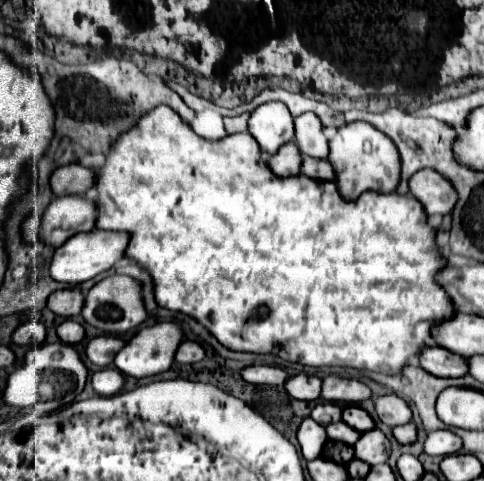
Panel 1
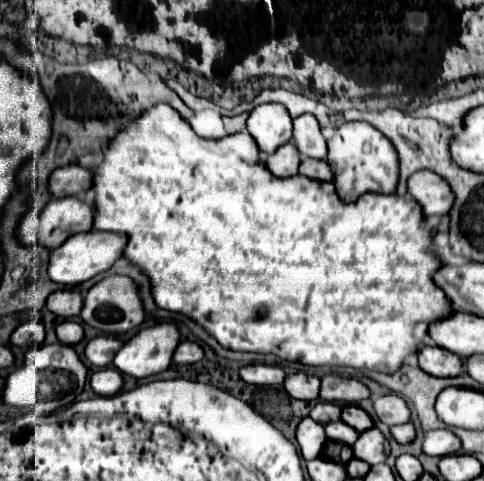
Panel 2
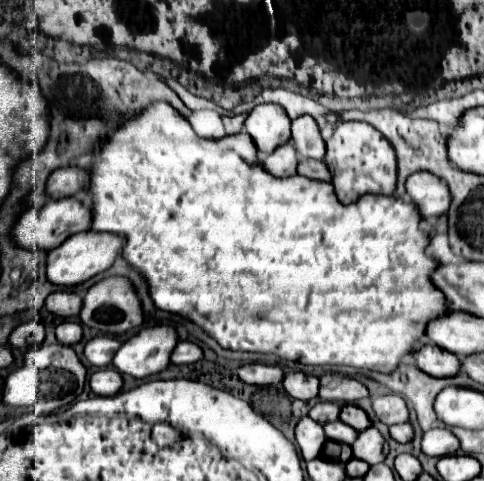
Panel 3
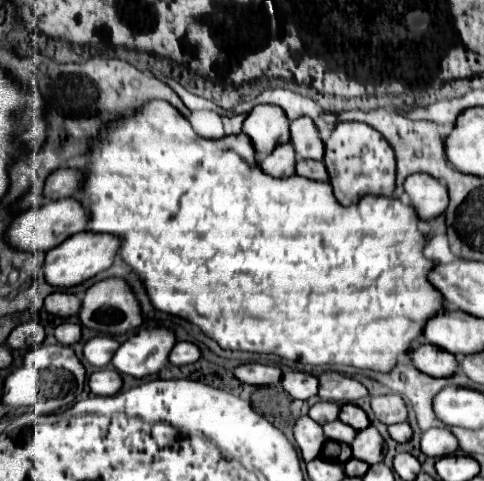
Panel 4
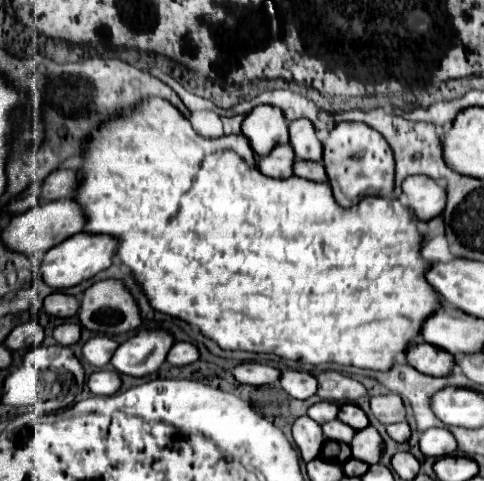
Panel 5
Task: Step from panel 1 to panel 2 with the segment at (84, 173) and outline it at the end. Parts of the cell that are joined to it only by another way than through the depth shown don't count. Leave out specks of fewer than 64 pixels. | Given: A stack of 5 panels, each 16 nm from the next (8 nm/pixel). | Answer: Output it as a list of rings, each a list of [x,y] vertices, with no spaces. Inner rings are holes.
[[[64,166],[50,174],[48,178],[48,192],[52,198],[66,198],[66,196],[78,196],[84,198],[90,190],[92,172],[80,166]]]

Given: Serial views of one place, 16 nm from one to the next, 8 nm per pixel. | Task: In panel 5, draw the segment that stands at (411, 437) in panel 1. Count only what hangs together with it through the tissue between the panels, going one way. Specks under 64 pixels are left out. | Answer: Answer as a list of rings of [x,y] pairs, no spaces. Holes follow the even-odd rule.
[[[398,422],[398,424],[388,424],[386,426],[386,432],[392,440],[396,442],[406,442],[410,438],[410,428],[406,422]]]

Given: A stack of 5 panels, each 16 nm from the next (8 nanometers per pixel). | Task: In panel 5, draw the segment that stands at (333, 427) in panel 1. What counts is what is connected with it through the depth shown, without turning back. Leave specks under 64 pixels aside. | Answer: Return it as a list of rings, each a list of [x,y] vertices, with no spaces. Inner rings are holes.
[[[336,418],[336,420],[330,420],[330,422],[326,422],[326,424],[322,424],[322,430],[324,430],[324,436],[326,436],[328,440],[346,442],[346,444],[350,444],[352,436],[356,434],[354,428],[350,428],[348,424],[340,422],[338,418]]]

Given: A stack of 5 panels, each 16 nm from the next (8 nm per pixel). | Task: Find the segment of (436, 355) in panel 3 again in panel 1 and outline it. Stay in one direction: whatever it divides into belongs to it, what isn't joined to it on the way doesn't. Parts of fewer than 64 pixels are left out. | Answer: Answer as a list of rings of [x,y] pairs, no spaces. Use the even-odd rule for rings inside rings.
[[[426,346],[418,354],[418,360],[420,360],[420,368],[430,372],[432,376],[458,378],[458,376],[466,374],[464,358],[448,352],[446,348],[440,348],[440,346]]]

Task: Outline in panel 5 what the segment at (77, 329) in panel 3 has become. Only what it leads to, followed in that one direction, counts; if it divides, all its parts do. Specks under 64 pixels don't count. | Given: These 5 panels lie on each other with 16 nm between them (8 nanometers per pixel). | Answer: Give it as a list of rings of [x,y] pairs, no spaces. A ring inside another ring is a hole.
[[[60,324],[54,328],[54,340],[62,346],[72,346],[80,340],[80,326],[78,324]]]

